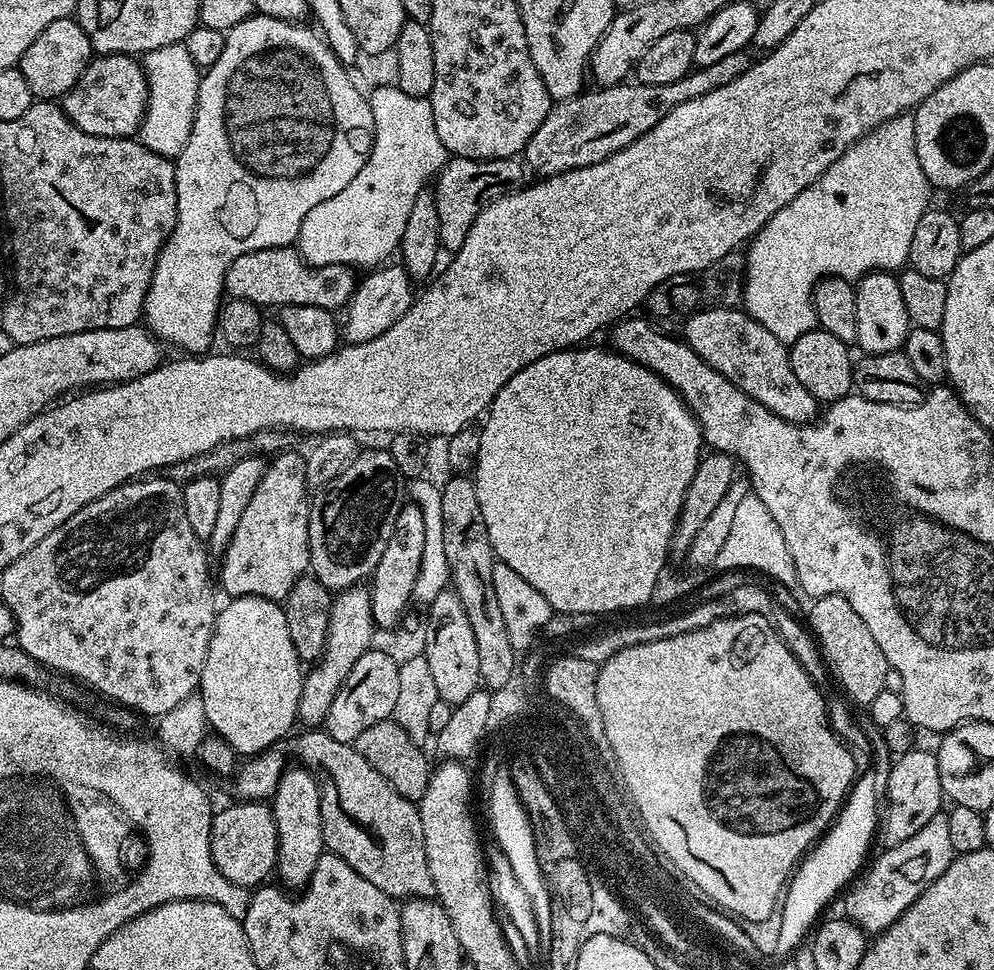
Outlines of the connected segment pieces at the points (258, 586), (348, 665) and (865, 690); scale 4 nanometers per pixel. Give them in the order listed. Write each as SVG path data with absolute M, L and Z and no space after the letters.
M295 450L281 451L273 460L265 467L262 482L242 513L228 549L219 557L218 584L224 587L225 597L261 596L282 602L290 594L290 586L309 571L307 462Z
M364 586L345 588L343 592L335 593L324 652L309 667L312 669L307 669L304 678L302 698L298 702L298 720L301 725L323 725L334 696L338 694L342 682L346 682L346 674L350 674L350 670L354 670L354 662L358 662L358 658L362 658L362 654L373 647L372 632L375 633L377 627L370 610L370 602L371 594Z
M831 592L829 596L815 597L811 604L812 609L808 612L806 624L814 637L823 666L830 673L831 679L834 678L840 683L841 690L845 692L843 695L853 705L866 706L874 702L874 698L882 694L882 690L889 683L888 676L890 677L886 654L882 654L874 634L870 634L866 622L858 618L854 606L850 606L850 602L846 602L846 598L838 594Z

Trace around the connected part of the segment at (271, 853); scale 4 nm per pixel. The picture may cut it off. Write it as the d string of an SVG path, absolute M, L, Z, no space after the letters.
M232 802L229 808L224 808L221 812L219 809L213 815L210 854L214 866L231 884L249 890L263 885L273 875L277 850L276 823L272 817L272 809L267 803Z

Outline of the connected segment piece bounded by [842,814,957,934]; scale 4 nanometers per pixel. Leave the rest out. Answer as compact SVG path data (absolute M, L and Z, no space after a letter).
M946 815L930 818L918 834L906 838L893 848L884 848L876 861L863 869L862 875L843 893L843 915L864 931L865 934L879 934L889 928L910 906L914 906L923 892L952 865L957 855L950 846L950 833Z

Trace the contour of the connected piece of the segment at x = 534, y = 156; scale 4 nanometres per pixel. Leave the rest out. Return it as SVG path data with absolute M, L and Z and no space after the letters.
M745 50L726 54L722 62L714 62L714 66L696 68L688 75L678 78L678 82L666 82L666 86L625 82L597 87L597 92L581 91L579 96L571 96L553 103L546 114L542 126L534 130L534 138L524 147L522 160L529 169L537 173L537 177L557 176L575 168L594 166L594 162L602 162L610 158L618 150L630 146L646 130L654 130L670 110L682 106L682 102L691 102L693 98L702 98L702 94L710 94L710 90L718 90L718 86L726 86L726 82L734 82L754 62L751 51Z

